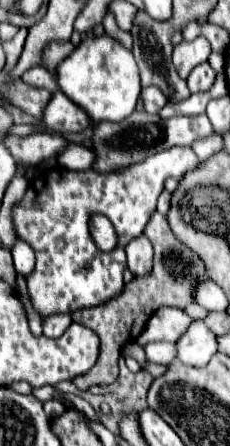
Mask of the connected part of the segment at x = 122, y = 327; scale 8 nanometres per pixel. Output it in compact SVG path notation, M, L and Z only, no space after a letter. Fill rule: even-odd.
M154 213L150 223L144 229L144 235L152 241L154 245L154 265L152 271L144 277L134 277L130 283L126 283L124 293L114 299L114 303L104 303L102 307L92 307L90 311L74 311L72 321L80 323L88 329L92 329L100 337L100 355L96 365L84 373L72 379L72 383L80 389L86 391L92 385L110 385L118 377L118 359L120 351L126 343L134 341L150 315L162 305L176 305L176 307L186 307L194 301L194 291L202 281L208 281L208 269L202 263L202 259L190 251L170 229L168 219L160 213Z

